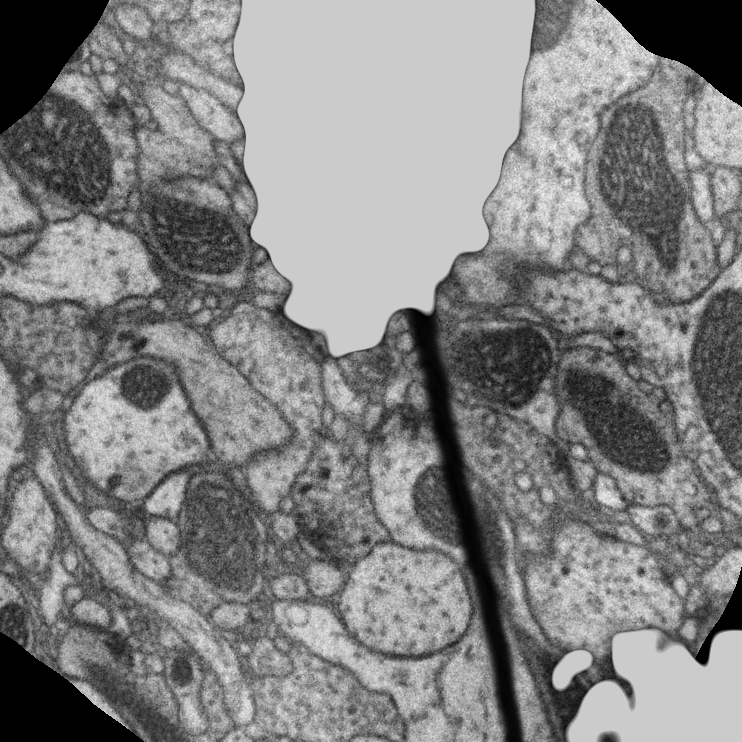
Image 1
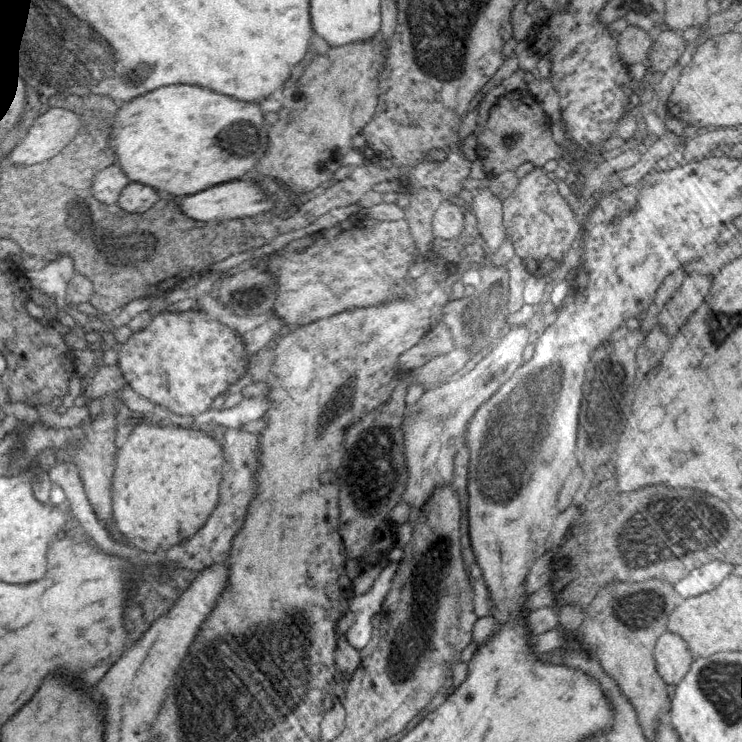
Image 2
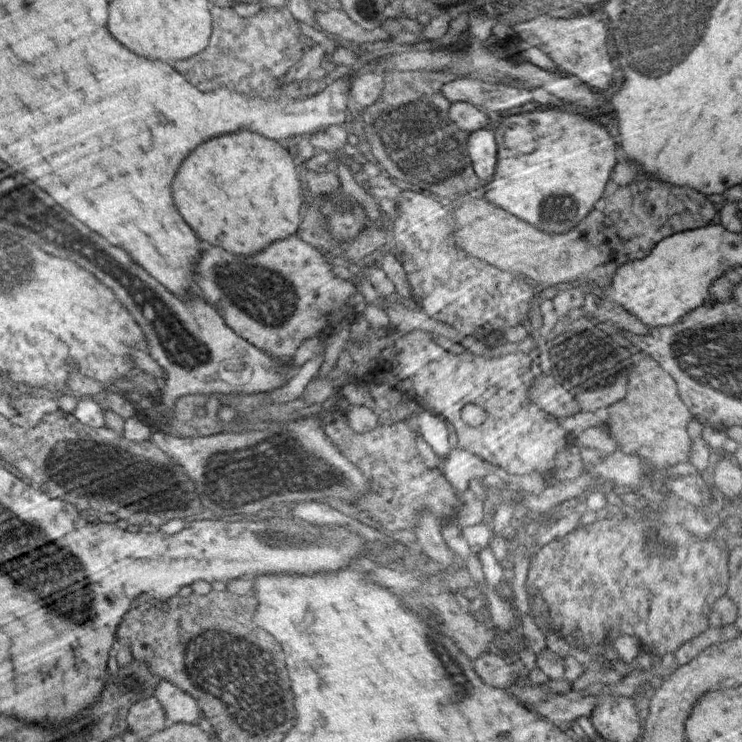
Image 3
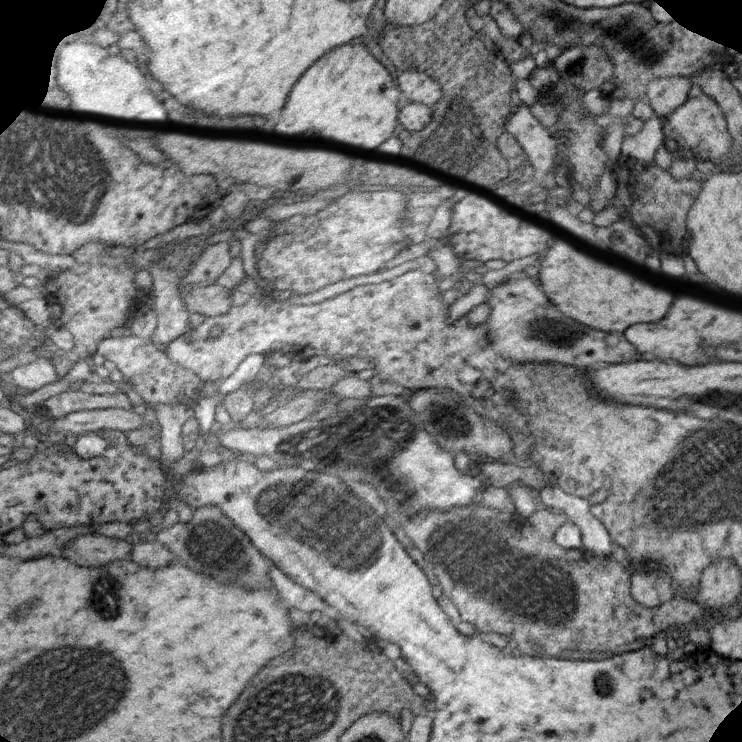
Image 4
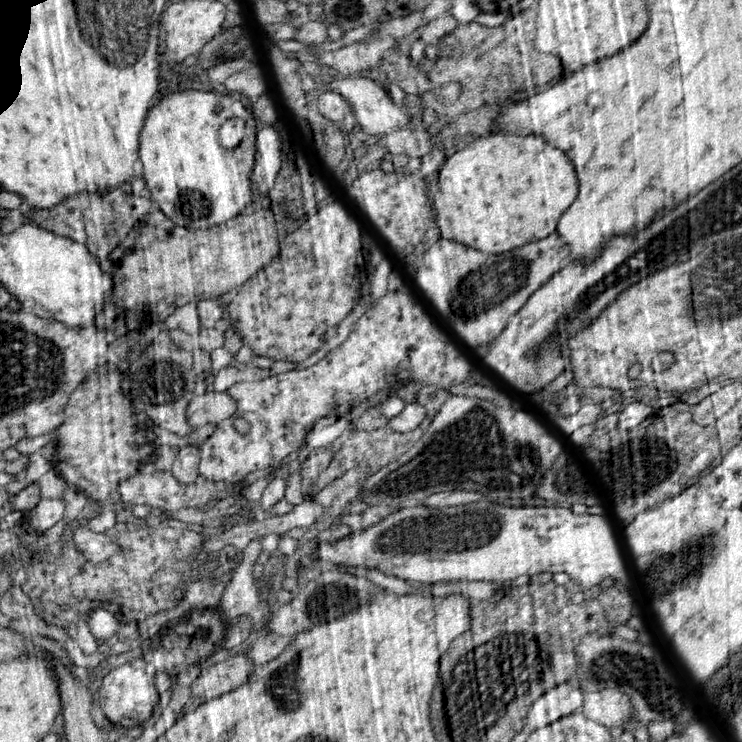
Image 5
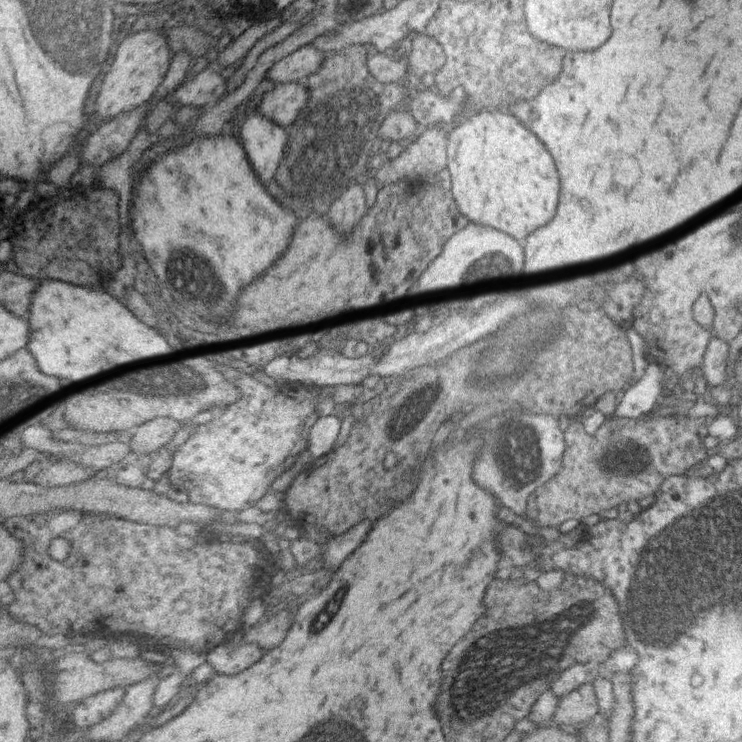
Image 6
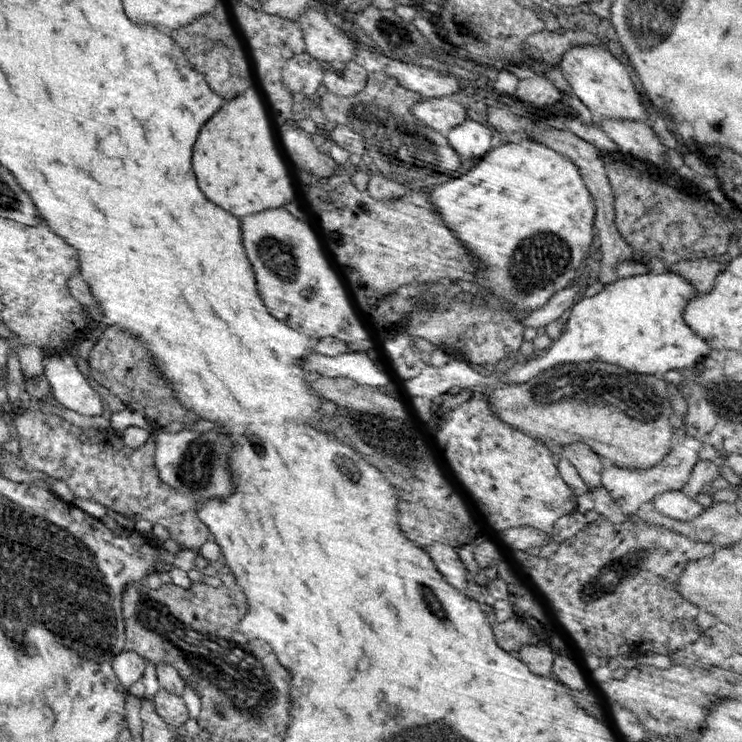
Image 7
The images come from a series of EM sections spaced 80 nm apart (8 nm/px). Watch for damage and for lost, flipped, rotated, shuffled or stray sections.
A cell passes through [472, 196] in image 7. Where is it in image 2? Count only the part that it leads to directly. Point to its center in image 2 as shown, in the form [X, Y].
[185, 142]

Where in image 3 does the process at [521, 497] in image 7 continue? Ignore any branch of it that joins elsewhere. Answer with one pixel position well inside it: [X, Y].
[512, 432]

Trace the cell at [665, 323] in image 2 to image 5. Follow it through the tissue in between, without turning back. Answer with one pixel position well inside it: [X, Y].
[222, 678]

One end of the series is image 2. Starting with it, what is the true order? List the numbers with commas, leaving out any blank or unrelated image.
2, 4, 5, 3, 1, 6, 7

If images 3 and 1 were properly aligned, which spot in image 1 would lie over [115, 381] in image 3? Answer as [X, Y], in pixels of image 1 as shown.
[561, 507]

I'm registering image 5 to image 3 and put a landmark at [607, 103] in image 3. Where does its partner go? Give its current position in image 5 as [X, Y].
[156, 95]

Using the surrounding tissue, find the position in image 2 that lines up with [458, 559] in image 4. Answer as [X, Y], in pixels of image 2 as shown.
[443, 575]

